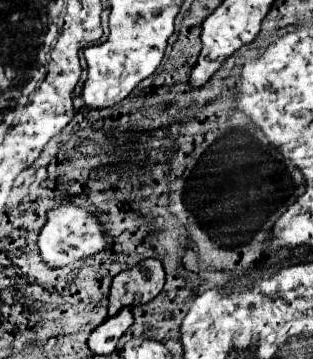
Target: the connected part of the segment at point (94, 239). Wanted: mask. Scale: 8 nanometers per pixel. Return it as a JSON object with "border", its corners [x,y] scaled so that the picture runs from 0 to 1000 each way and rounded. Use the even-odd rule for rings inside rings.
{"border":[[[201,565],[195,577],[157,588],[150,621],[125,655],[125,705],[150,744],[208,744],[220,733],[252,727],[259,716],[316,705],[342,688],[348,688],[348,677],[329,671],[310,610],[291,593],[278,593],[272,582],[252,582],[227,565]]]}

